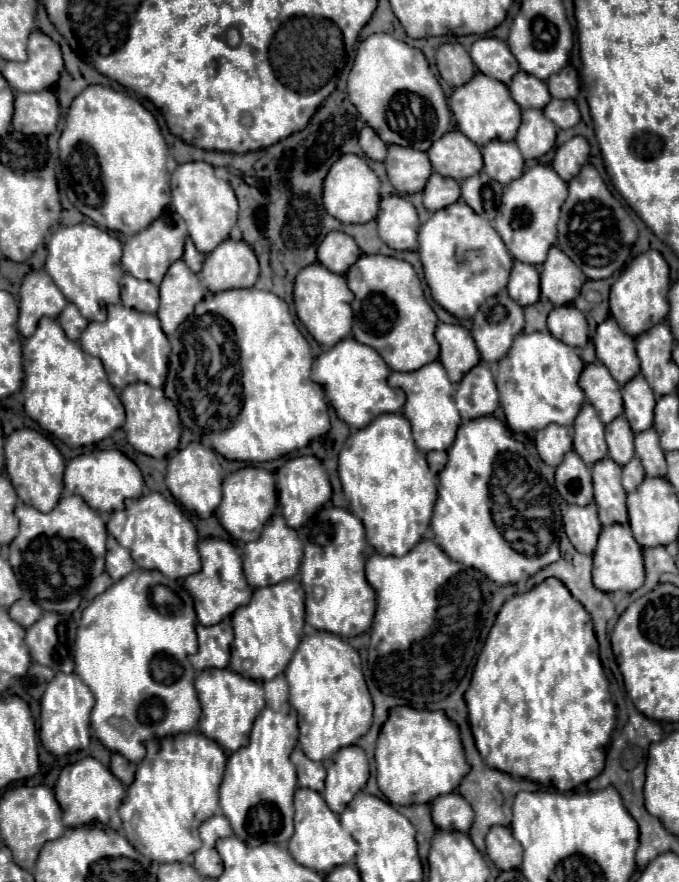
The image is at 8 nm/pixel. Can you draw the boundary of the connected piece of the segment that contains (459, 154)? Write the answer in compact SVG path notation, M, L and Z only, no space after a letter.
M460 130L446 132L440 140L436 140L430 146L428 156L434 172L450 176L458 182L482 170L480 148L472 140L468 140Z

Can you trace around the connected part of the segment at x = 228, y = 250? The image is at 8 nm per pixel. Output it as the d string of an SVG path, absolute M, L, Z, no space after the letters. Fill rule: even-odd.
M224 240L206 256L200 282L210 292L228 288L252 288L258 278L258 260L244 240Z

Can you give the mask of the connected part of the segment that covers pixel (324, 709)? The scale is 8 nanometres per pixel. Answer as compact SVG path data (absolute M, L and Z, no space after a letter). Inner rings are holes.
M314 632L310 636L304 636L300 646L296 648L286 672L284 672L288 686L290 686L290 704L302 716L298 720L300 726L300 746L306 752L310 760L326 760L332 754L336 754L340 748L348 744L356 744L358 738L362 738L372 724L372 698L368 694L368 686L362 676L360 656L358 652L340 636L332 632Z

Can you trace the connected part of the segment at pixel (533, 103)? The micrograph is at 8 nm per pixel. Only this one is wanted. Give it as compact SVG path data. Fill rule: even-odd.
M522 70L512 78L508 88L520 108L540 108L542 110L544 104L548 104L548 100L552 98L546 82L538 80L536 76L530 76Z

